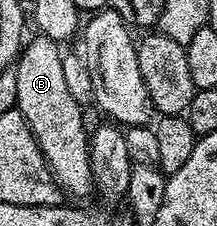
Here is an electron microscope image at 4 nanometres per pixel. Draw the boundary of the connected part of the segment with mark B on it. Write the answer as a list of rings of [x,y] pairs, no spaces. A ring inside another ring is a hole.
[[[44,34],[35,36],[31,43],[29,40],[21,48],[16,60],[16,110],[26,119],[59,187],[67,196],[75,195],[78,198],[75,200],[82,201],[94,187],[94,174],[90,171],[88,126],[82,120],[82,107],[77,97],[70,92],[66,67],[58,52],[59,44]]]

